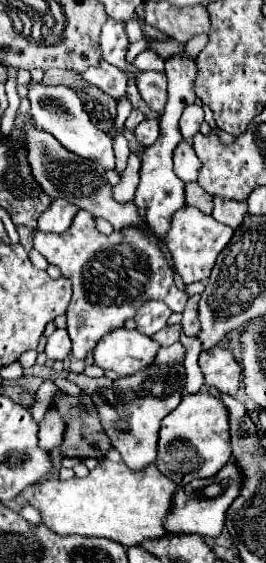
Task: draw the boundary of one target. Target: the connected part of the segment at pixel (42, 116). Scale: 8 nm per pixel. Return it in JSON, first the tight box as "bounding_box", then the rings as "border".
{"bounding_box":[29,83,115,169],"border":[[[33,83],[31,91],[29,91],[29,101],[31,101],[31,117],[39,129],[55,135],[55,139],[61,145],[65,145],[71,153],[75,153],[83,159],[91,159],[91,161],[103,165],[105,169],[115,167],[113,139],[89,121],[81,99],[69,87],[63,87],[63,85],[47,87],[43,83]]]}

